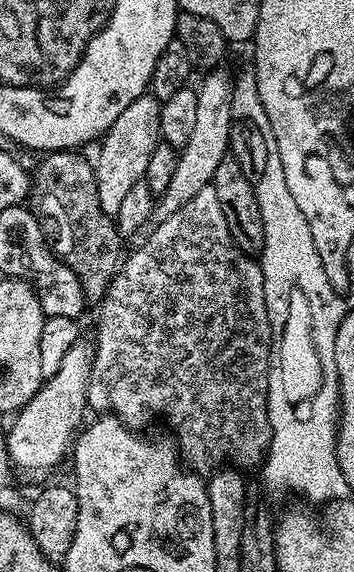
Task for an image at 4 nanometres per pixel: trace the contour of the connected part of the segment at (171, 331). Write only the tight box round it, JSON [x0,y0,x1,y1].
[88,186,275,474]

